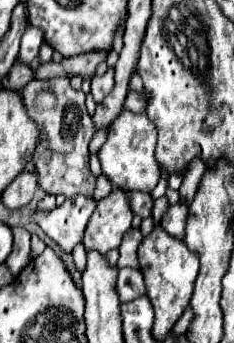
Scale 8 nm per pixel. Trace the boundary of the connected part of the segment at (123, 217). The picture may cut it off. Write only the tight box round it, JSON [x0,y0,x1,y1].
[84,189,132,255]

